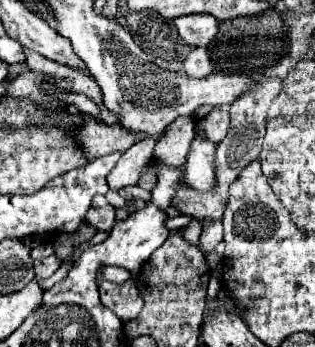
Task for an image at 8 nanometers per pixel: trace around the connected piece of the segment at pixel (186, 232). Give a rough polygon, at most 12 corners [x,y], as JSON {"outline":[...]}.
{"outline":[[192,220],[179,230],[189,243],[198,246],[202,225]]}

